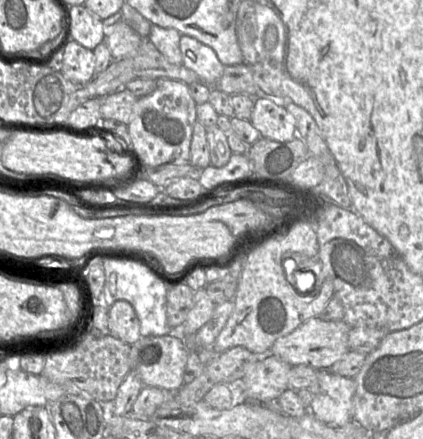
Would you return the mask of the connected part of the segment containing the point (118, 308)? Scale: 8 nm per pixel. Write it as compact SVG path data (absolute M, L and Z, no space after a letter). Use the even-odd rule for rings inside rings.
M124 300L116 301L108 310L109 335L133 344L141 338L140 323L133 306Z

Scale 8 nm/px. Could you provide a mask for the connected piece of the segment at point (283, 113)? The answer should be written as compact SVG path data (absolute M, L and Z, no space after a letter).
M269 98L255 100L250 121L264 138L277 142L294 139L297 128L294 116Z

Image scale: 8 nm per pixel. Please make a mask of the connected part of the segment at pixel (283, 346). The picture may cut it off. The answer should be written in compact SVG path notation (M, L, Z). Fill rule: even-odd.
M311 318L286 336L275 341L270 353L290 366L306 365L316 370L329 370L348 351L348 336L351 327L343 320L325 321Z

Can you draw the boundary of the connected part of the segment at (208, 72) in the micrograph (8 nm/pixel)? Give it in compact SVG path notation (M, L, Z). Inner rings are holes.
M188 35L181 36L180 50L183 57L182 65L194 71L202 83L216 87L224 73L225 65L219 60L215 51Z

